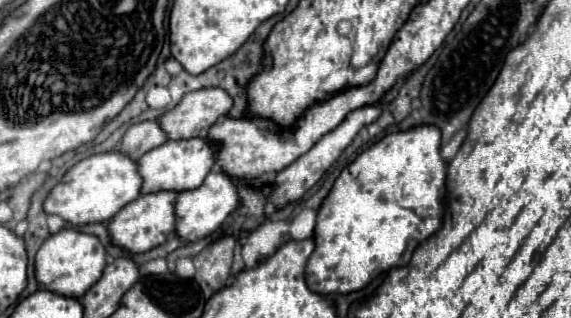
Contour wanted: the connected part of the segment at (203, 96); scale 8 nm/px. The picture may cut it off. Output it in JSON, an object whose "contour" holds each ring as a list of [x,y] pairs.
{"contour":[[[218,87],[200,89],[184,95],[184,99],[170,111],[166,111],[158,123],[168,139],[192,139],[204,137],[222,115],[232,107],[232,97]]]}

